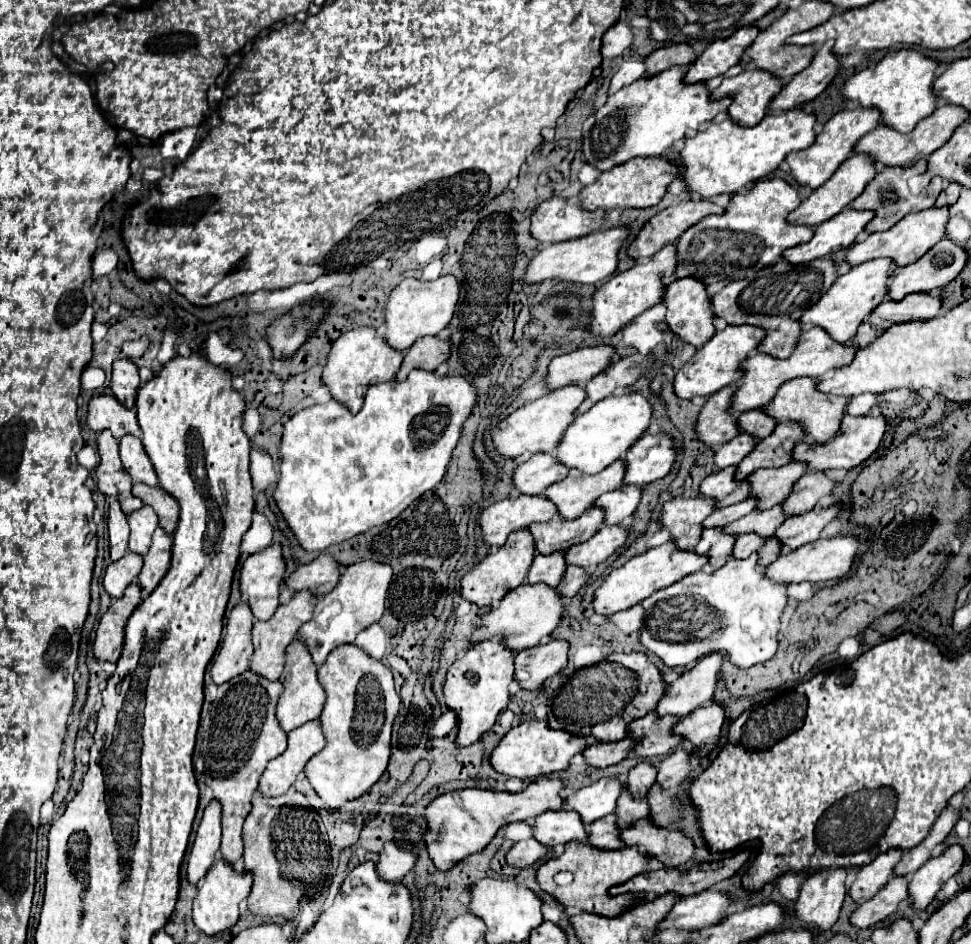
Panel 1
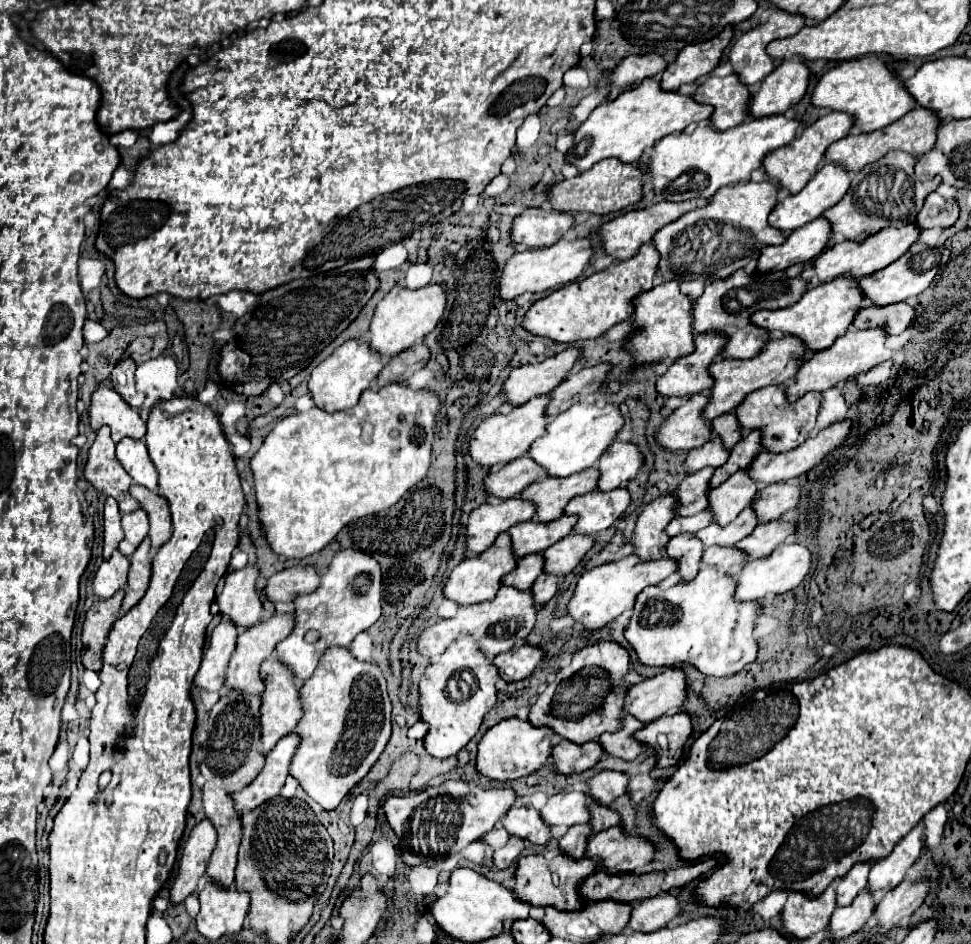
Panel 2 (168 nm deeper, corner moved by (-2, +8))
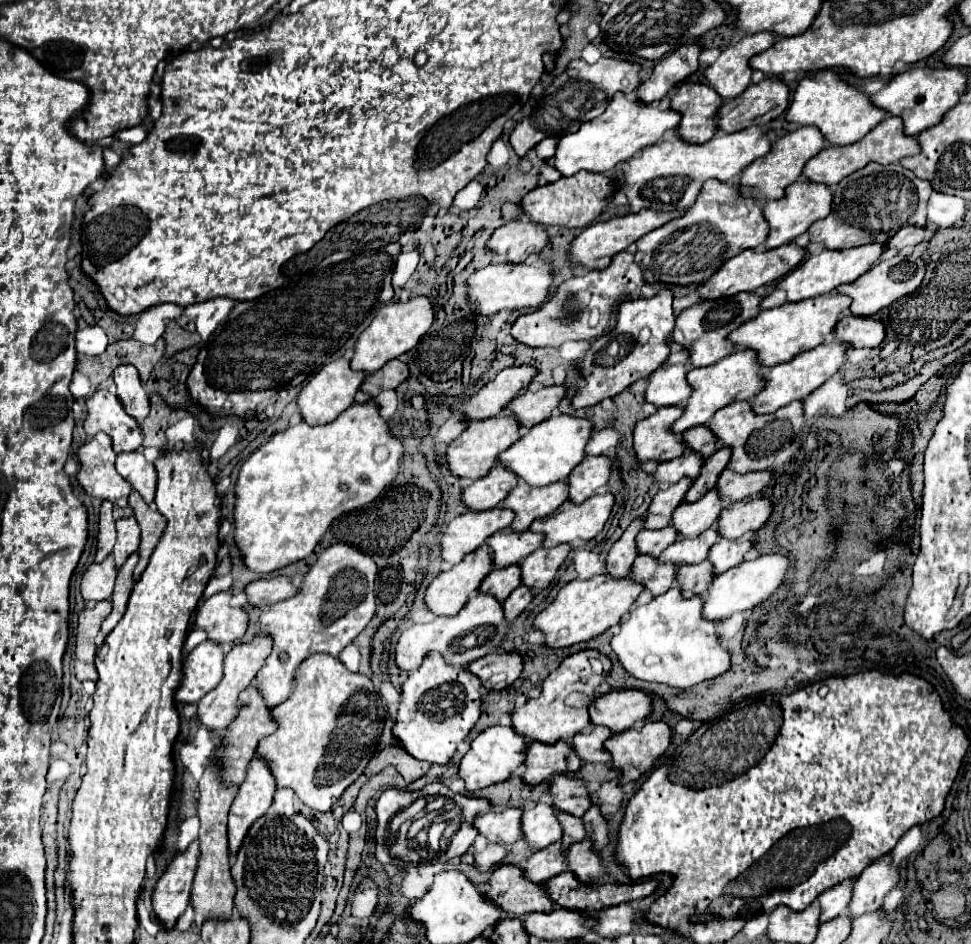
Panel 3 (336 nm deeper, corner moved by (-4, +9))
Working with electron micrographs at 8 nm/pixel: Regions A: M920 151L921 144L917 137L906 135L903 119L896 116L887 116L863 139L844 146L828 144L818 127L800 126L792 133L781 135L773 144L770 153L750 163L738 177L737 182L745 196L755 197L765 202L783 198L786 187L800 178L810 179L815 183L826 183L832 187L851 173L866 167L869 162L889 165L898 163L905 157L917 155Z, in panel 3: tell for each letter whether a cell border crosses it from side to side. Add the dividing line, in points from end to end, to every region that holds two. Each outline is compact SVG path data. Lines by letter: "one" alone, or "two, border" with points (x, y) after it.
A: two, border (827, 143), (804, 165), (801, 173), (802, 177)

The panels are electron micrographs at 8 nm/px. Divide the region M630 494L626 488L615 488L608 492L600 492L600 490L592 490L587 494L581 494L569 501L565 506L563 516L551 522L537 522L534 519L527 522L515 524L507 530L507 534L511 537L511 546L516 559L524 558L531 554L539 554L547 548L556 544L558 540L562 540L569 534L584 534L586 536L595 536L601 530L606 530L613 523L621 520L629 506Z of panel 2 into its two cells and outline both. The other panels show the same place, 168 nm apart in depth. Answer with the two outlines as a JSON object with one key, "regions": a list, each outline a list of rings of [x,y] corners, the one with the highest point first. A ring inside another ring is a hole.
{"regions":[[[[624,487],[608,492],[596,489],[571,499],[565,506],[563,515],[578,517],[572,534],[595,536],[621,520],[629,502],[630,494]]],[[[563,515],[551,522],[537,522],[534,519],[515,524],[507,530],[511,537],[511,546],[516,559],[524,558],[531,554],[539,554],[547,548],[572,534],[578,517]]]]}

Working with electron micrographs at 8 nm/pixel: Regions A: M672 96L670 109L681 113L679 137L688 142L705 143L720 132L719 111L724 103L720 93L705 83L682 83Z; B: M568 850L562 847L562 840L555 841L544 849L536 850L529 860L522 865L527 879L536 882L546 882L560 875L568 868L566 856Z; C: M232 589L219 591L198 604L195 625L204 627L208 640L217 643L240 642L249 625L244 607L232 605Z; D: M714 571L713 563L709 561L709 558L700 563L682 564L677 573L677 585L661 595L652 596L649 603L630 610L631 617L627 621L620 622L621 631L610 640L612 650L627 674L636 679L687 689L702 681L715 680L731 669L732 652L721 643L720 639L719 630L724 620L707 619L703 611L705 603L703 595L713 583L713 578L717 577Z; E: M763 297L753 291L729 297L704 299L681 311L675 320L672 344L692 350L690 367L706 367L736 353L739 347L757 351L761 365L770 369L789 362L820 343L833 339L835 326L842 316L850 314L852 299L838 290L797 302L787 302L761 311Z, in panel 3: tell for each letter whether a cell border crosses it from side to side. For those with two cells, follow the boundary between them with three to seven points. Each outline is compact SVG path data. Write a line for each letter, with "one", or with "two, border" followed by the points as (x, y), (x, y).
A: one
B: one
C: one
D: two, border (677, 584), (686, 595), (702, 595)
E: two, border (763, 311), (743, 322), (728, 335), (728, 338), (738, 347)

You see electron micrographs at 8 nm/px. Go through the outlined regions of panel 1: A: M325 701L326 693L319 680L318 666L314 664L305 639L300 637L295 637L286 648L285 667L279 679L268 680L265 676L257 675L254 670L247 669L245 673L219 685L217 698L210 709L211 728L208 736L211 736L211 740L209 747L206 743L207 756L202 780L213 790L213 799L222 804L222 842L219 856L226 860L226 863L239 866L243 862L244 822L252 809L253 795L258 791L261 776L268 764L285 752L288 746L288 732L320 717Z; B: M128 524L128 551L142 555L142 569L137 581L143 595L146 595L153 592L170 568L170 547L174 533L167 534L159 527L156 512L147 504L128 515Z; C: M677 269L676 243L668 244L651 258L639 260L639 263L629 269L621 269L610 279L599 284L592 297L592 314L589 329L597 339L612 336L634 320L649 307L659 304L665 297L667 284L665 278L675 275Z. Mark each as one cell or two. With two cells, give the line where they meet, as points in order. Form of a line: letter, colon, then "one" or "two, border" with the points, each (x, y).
A: two, border (278, 679), (282, 688), (276, 703), (275, 712), (277, 722), (287, 733)
B: two, border (158, 526), (152, 533), (152, 540), (143, 555)
C: one

